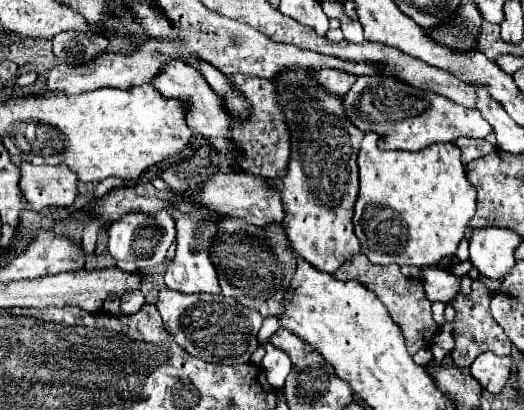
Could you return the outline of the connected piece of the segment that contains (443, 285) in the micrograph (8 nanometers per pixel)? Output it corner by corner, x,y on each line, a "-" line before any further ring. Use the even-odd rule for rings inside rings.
440,267
424,269
422,279
424,279
424,289
426,289
426,295
430,301
448,303
454,295
460,293
460,279
462,277
452,275

